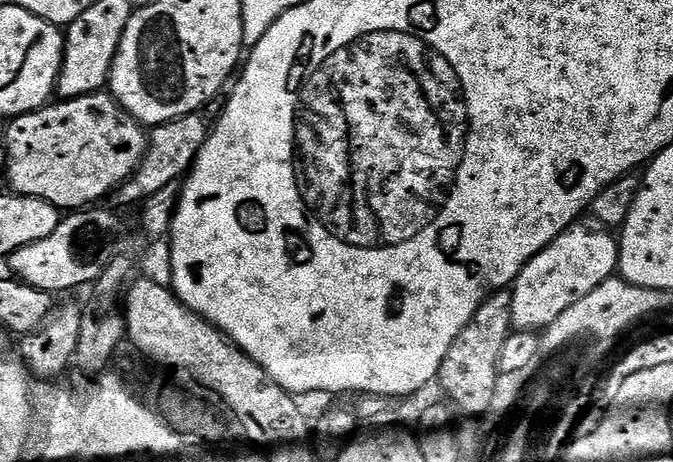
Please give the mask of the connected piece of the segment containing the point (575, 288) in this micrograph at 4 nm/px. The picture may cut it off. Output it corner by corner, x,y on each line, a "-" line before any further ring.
573,226
566,228
557,240
550,242
518,274
516,283
511,285
512,293
512,326
517,332
535,332
549,328
558,318
558,314
570,310
578,298
586,298
594,286
606,282
611,276
617,275
620,262
620,246
617,237
608,230
595,230
591,232
588,228

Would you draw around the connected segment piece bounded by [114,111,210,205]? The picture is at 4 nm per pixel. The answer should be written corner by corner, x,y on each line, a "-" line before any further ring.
203,111
191,112
177,120
155,125
148,136
148,151
140,159
139,168
116,189
114,200
120,204
137,203
136,205
139,205
154,194
158,194
158,190
163,190
165,186
170,186
181,178
187,177
192,163
196,160
196,155
208,141
210,120
208,124
204,115

